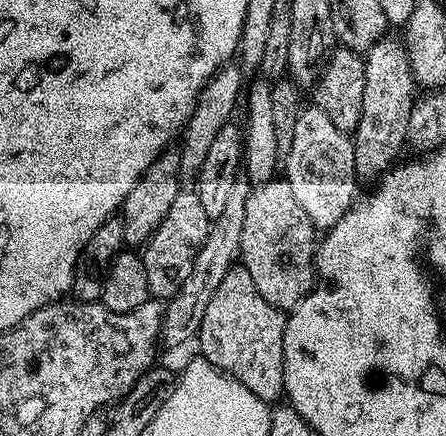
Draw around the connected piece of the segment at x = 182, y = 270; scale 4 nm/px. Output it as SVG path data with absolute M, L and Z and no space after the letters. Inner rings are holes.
M181 190L166 213L162 226L158 226L158 230L142 248L148 290L155 299L167 302L174 294L178 294L183 282L190 278L195 256L206 242L209 229L210 221L206 209L202 207L199 191Z

